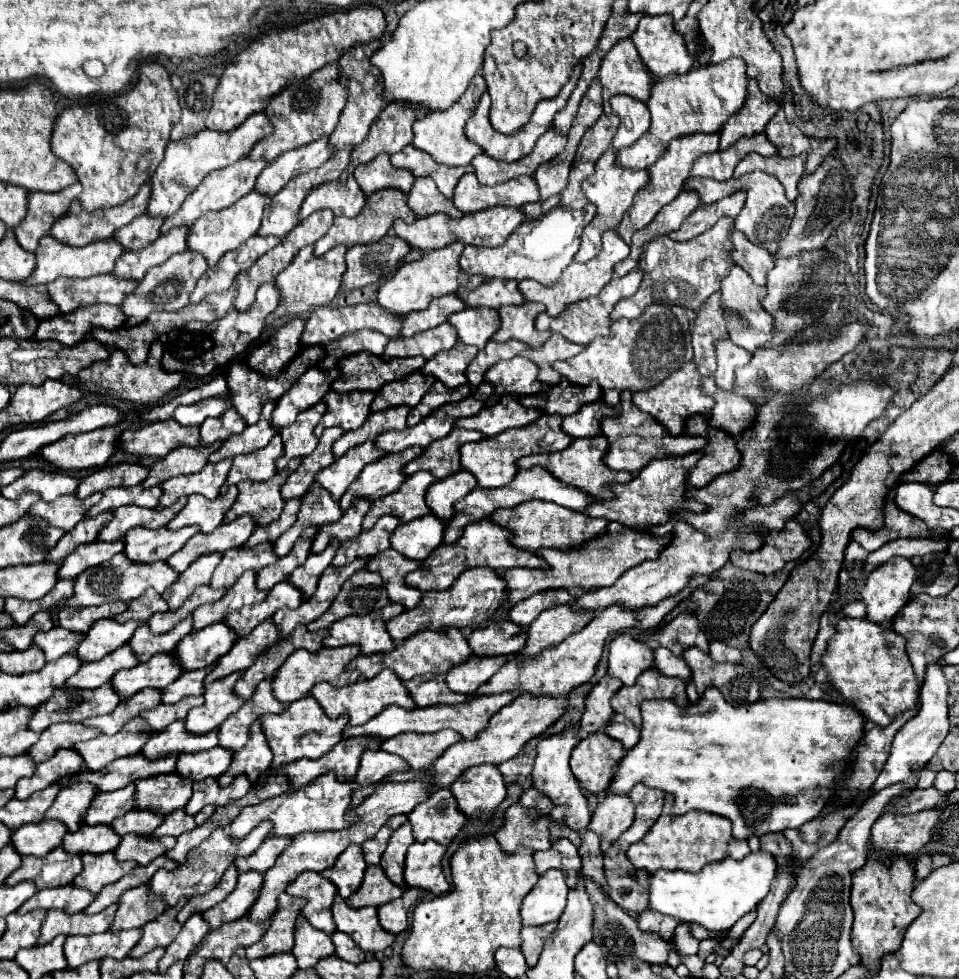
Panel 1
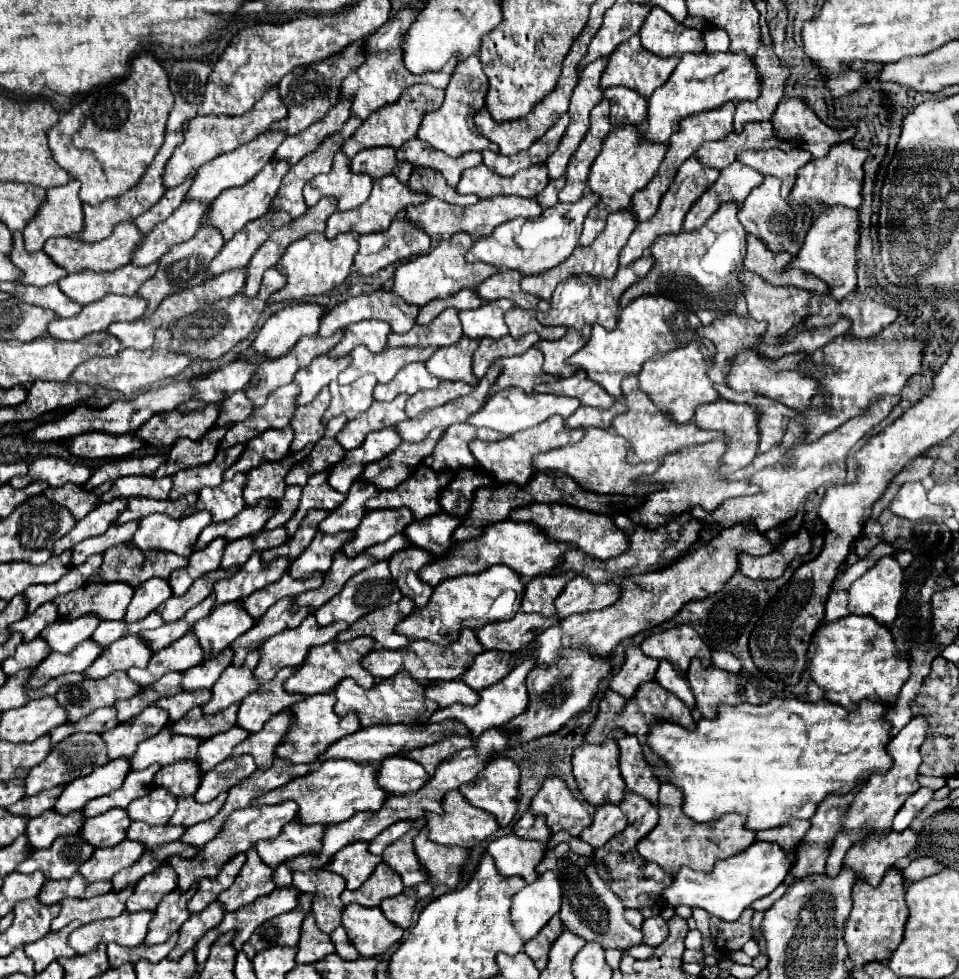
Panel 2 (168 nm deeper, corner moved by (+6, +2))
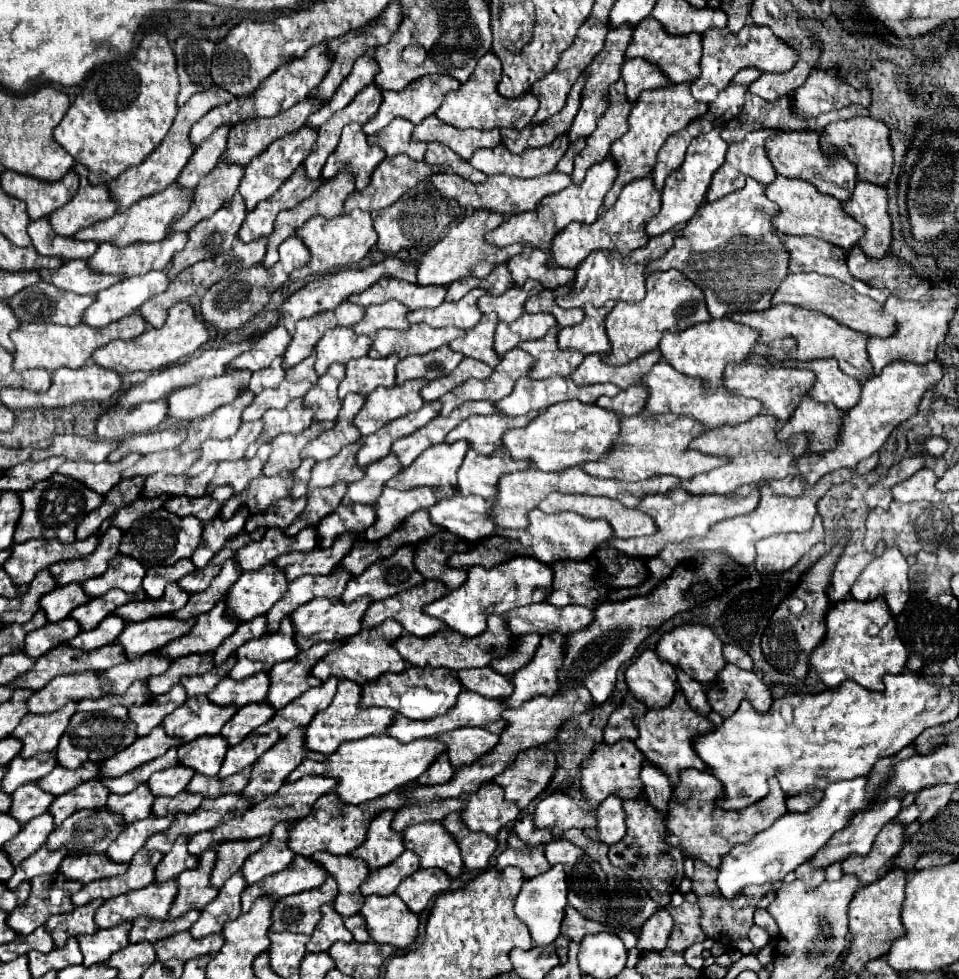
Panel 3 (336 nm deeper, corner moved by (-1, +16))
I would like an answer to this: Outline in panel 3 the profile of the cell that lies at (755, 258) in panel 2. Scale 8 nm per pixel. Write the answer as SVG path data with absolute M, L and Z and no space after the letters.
M781 236L781 240L785 242L785 248L791 254L791 272L817 272L823 276L833 276L841 282L850 283L857 292L873 298L882 305L887 300L887 292L869 287L851 277L843 248L837 248L813 236Z

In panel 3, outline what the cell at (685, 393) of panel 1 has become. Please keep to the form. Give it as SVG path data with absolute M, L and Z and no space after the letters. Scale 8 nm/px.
M719 318L719 320L695 324L679 334L665 332L659 348L663 350L663 358L675 370L679 370L687 376L703 378L707 382L707 390L715 392L717 388L723 386L725 366L729 362L743 362L749 356L757 338L759 338L759 330L749 328L745 324L739 324L739 322L733 322L731 318Z

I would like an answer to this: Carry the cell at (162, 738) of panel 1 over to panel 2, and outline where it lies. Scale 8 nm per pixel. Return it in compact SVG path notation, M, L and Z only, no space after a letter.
M232 704L228 708L224 708L222 712L214 714L214 716L204 716L200 712L200 708L192 708L188 714L184 714L180 720L172 722L168 726L168 730L172 734L184 734L184 736L192 736L192 738L200 738L200 740L208 740L220 732L230 730L236 724L236 710L240 704Z

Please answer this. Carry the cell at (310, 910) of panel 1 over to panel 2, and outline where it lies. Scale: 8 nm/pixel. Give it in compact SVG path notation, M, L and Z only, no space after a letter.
M326 868L294 872L292 884L300 892L314 894L312 914L320 930L330 934L340 926L340 914L344 910L340 894L344 890L344 880L338 874L332 874Z

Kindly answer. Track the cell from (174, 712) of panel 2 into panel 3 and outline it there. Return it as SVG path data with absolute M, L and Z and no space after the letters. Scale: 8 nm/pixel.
M231 656L225 664L221 664L221 666L213 668L213 670L209 670L207 674L183 678L181 684L187 688L187 696L201 696L201 694L209 694L209 692L217 686L217 682L229 674L229 670L235 666L235 662L237 662L237 658Z

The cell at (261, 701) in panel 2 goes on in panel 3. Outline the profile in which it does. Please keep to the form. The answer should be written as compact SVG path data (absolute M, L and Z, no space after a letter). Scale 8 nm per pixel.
M319 642L319 644L311 646L309 650L299 652L299 656L295 656L295 658L285 660L283 664L275 664L275 668L271 668L271 672L269 672L271 686L269 686L267 700L271 702L271 706L279 710L285 704L289 704L291 700L295 700L297 696L301 696L303 692L307 692L309 688L321 686L323 682L311 674L311 668L317 664L317 660L321 660L329 652L337 650L339 646L341 646L341 642L337 642L337 644Z

